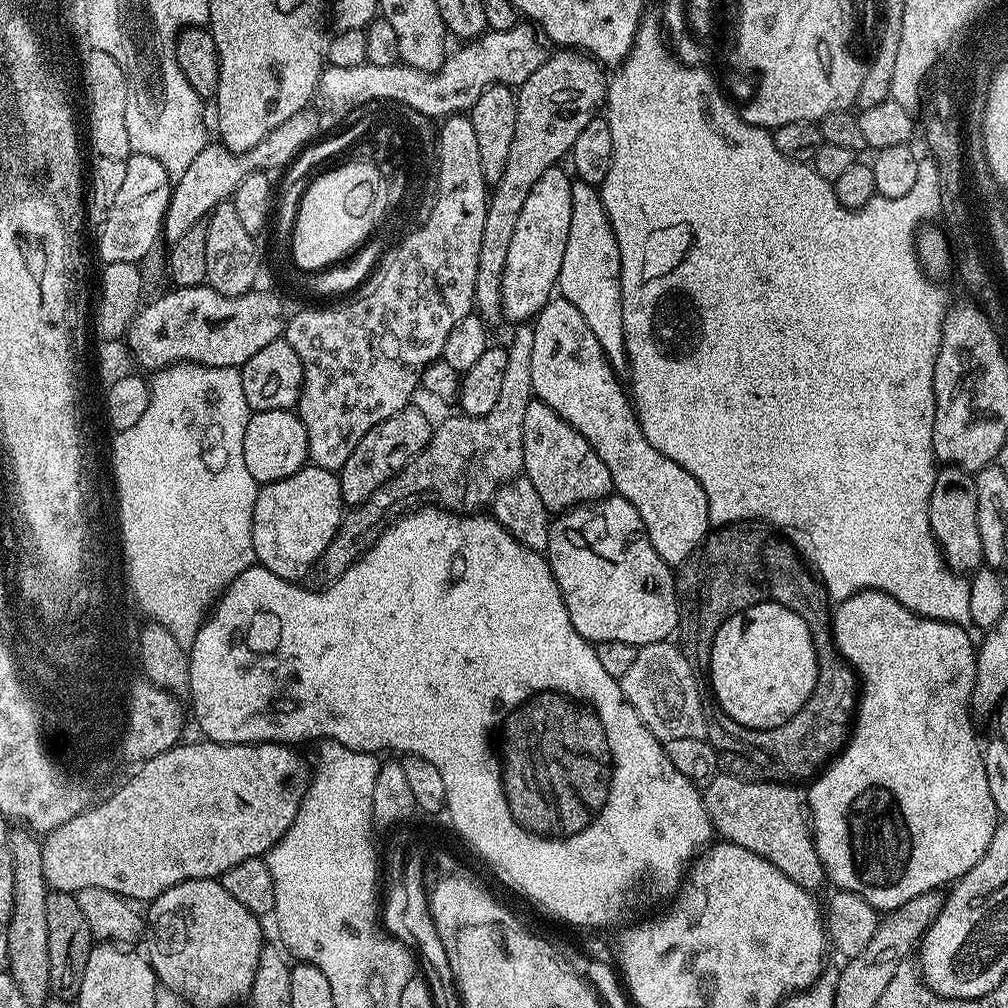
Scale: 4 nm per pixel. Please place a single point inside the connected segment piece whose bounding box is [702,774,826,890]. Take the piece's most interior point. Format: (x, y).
(772, 820)

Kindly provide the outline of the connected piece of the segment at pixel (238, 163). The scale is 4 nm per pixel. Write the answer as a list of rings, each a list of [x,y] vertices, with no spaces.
[[[311,111],[299,112],[291,116],[286,122],[282,122],[258,146],[254,146],[249,152],[231,152],[219,142],[209,142],[186,166],[181,176],[175,177],[172,187],[172,198],[168,203],[168,209],[164,215],[162,236],[165,241],[171,242],[182,238],[186,230],[201,223],[211,213],[217,204],[227,201],[235,193],[236,188],[250,173],[257,170],[283,169],[292,164],[293,160],[313,143],[316,135],[316,120],[311,116]]]

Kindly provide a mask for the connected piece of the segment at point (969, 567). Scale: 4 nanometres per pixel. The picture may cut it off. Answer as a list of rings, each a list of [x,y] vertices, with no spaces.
[[[944,466],[936,473],[928,507],[930,530],[944,556],[944,563],[957,574],[972,574],[984,564],[982,538],[978,534],[978,494],[971,472],[963,468]]]

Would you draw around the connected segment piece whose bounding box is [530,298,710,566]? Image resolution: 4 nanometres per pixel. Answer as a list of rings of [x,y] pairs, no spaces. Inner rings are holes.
[[[563,298],[549,300],[542,311],[534,318],[532,329],[534,330],[534,350],[530,354],[530,378],[532,379],[532,390],[535,399],[541,400],[546,406],[550,406],[550,410],[554,410],[567,424],[574,426],[574,430],[578,430],[578,434],[582,434],[582,438],[586,438],[586,442],[590,442],[594,454],[598,454],[598,458],[602,458],[602,462],[606,462],[606,470],[610,470],[610,478],[612,479],[615,495],[626,498],[626,502],[630,502],[630,506],[634,506],[634,510],[638,510],[638,514],[644,523],[644,533],[650,538],[650,546],[654,546],[654,550],[658,550],[658,554],[670,566],[683,564],[684,559],[691,552],[695,552],[697,546],[706,539],[710,531],[706,490],[702,490],[702,486],[698,486],[698,478],[694,478],[694,474],[682,470],[682,466],[678,466],[678,462],[670,462],[670,458],[658,454],[658,450],[654,450],[654,446],[650,446],[650,442],[646,442],[646,434],[642,434],[642,426],[636,416],[633,401],[630,399],[625,385],[624,388],[620,385],[621,377],[610,366],[602,346],[598,346],[598,338],[594,338],[593,332],[590,331],[590,326],[586,326],[582,314],[578,314],[578,310],[574,310],[574,306],[570,306],[570,302],[566,302]]]

